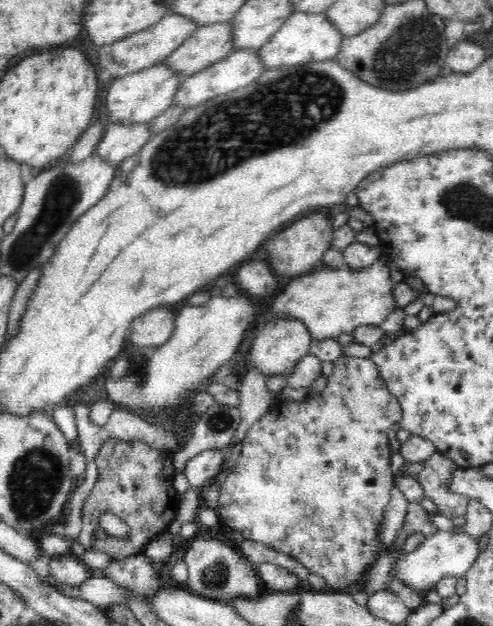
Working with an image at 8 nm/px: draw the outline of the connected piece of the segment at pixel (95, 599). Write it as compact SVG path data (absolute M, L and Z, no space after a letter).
M92 571L91 577L81 585L58 584L55 589L60 590L66 596L77 599L84 599L93 606L106 610L113 604L125 604L130 598L130 591L122 589L114 581L105 579L100 571Z

